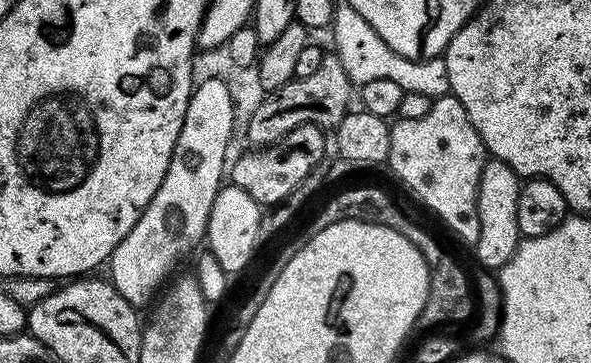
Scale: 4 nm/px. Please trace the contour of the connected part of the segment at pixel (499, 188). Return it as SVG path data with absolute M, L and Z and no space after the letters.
M491 158L480 173L480 185L476 205L480 233L478 240L472 244L472 251L482 267L487 267L491 273L497 272L514 256L520 242L520 232L516 225L516 200L520 197L522 183L520 177L508 165L496 158Z

